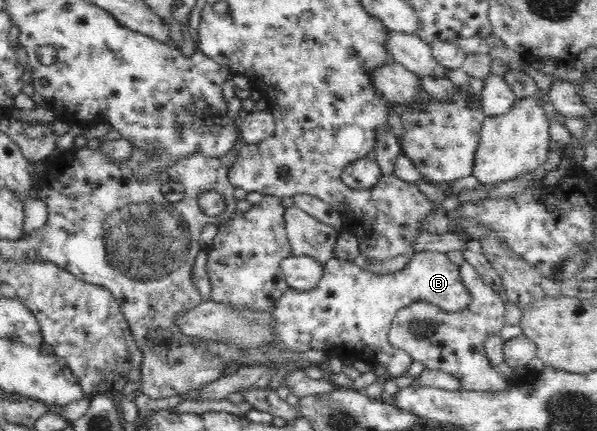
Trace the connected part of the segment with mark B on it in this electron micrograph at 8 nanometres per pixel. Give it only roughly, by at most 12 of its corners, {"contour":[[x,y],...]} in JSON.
{"contour":[[446,253],[395,273],[333,257],[272,311],[282,349],[319,349],[389,376],[414,359],[388,340],[397,312],[473,303]]}

